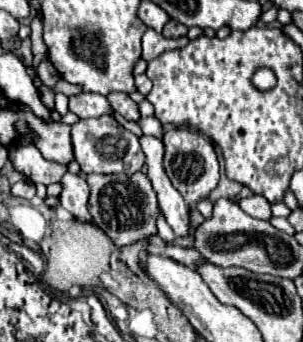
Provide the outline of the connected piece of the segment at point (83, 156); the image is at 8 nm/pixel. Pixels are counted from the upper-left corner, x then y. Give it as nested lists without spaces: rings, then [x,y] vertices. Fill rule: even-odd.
[[[109,114],[75,122],[71,126],[71,144],[75,160],[85,174],[135,174],[143,168],[143,150],[139,146],[139,138],[119,126]]]

